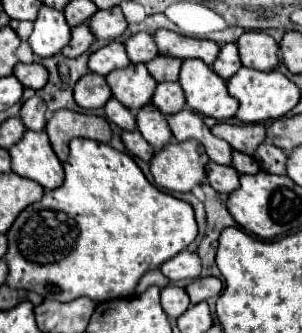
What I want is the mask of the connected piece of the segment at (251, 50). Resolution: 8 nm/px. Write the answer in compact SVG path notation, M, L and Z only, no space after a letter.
M246 31L236 45L244 67L272 71L278 65L278 43L268 33Z

